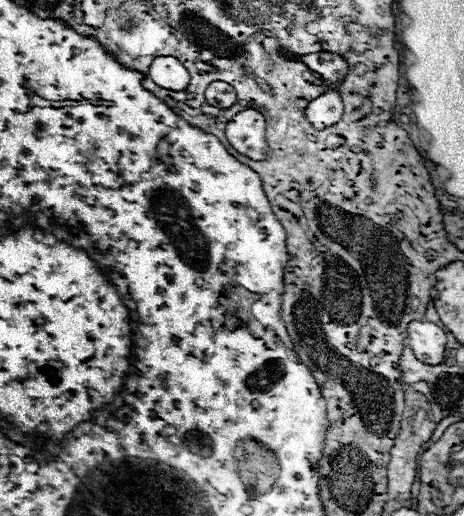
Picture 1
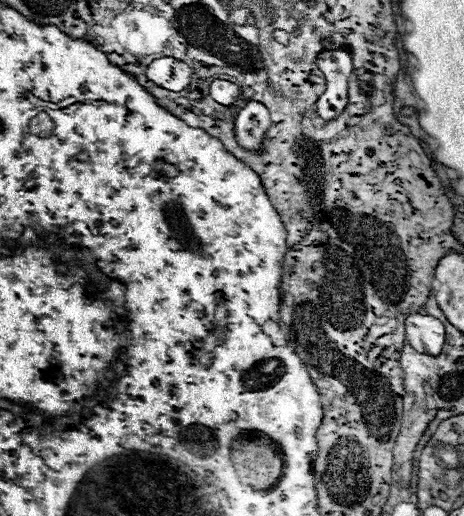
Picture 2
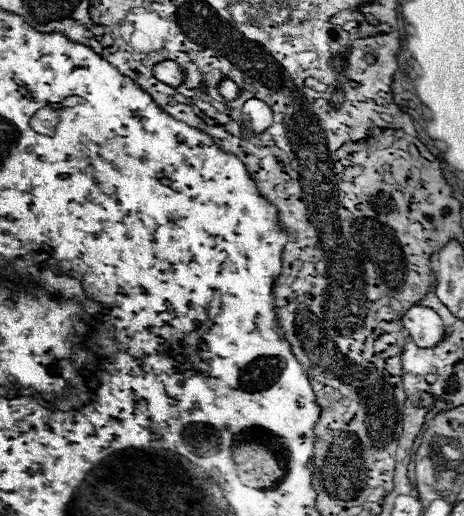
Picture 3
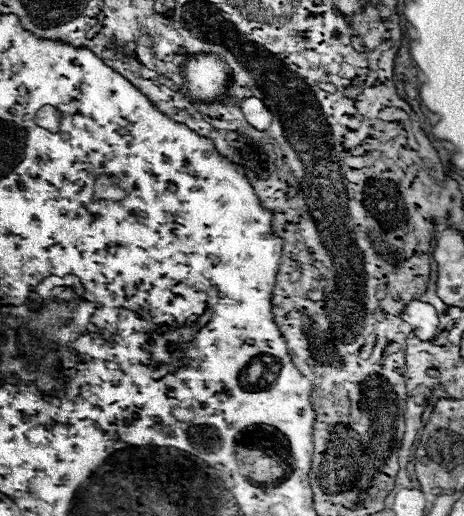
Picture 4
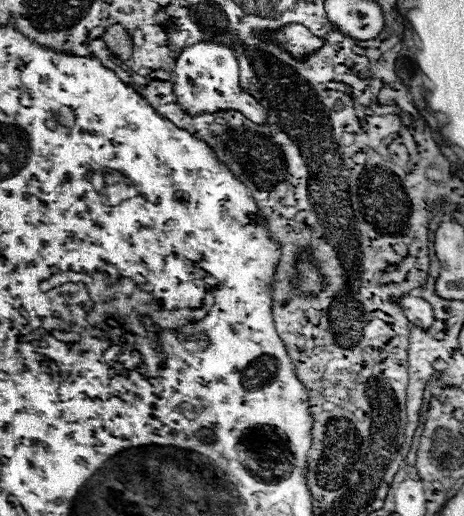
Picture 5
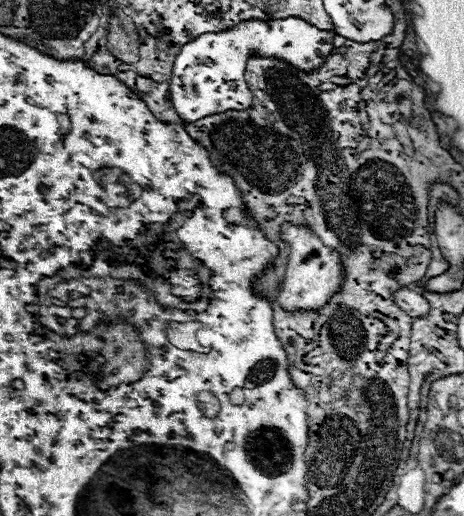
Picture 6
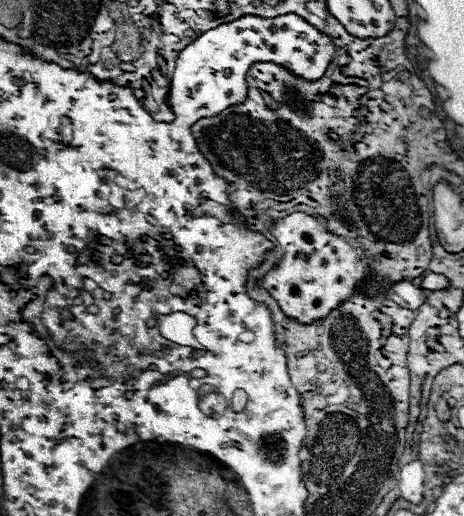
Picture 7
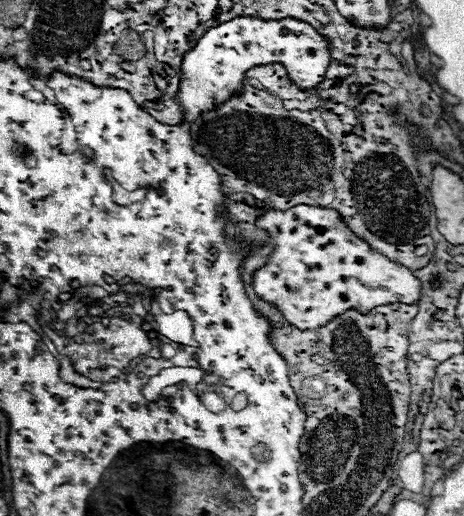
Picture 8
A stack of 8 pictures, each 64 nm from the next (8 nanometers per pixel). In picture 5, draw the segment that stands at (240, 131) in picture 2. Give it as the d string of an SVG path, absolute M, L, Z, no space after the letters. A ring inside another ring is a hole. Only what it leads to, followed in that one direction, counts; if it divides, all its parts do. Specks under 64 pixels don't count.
M200 40L200 42L184 48L174 66L176 102L190 116L198 116L200 112L218 112L224 108L232 108L232 110L248 116L252 122L262 124L266 120L266 112L262 110L260 104L256 104L256 100L248 92L244 92L240 88L238 72L240 72L240 66L238 66L234 48L230 48L228 44Z

